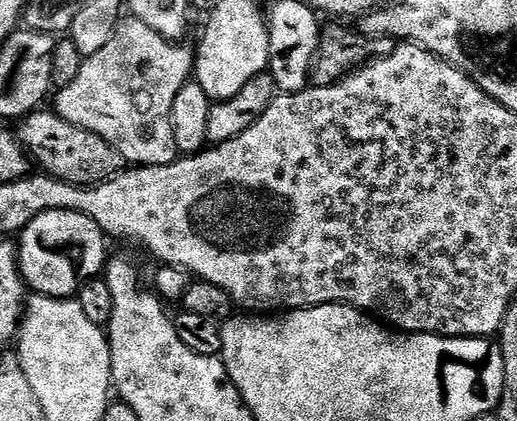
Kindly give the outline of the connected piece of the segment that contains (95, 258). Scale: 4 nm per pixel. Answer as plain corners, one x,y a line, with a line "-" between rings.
47,210
18,235
17,262
27,288
56,299
73,298
87,280
97,278
108,260
107,238
100,226
74,210

